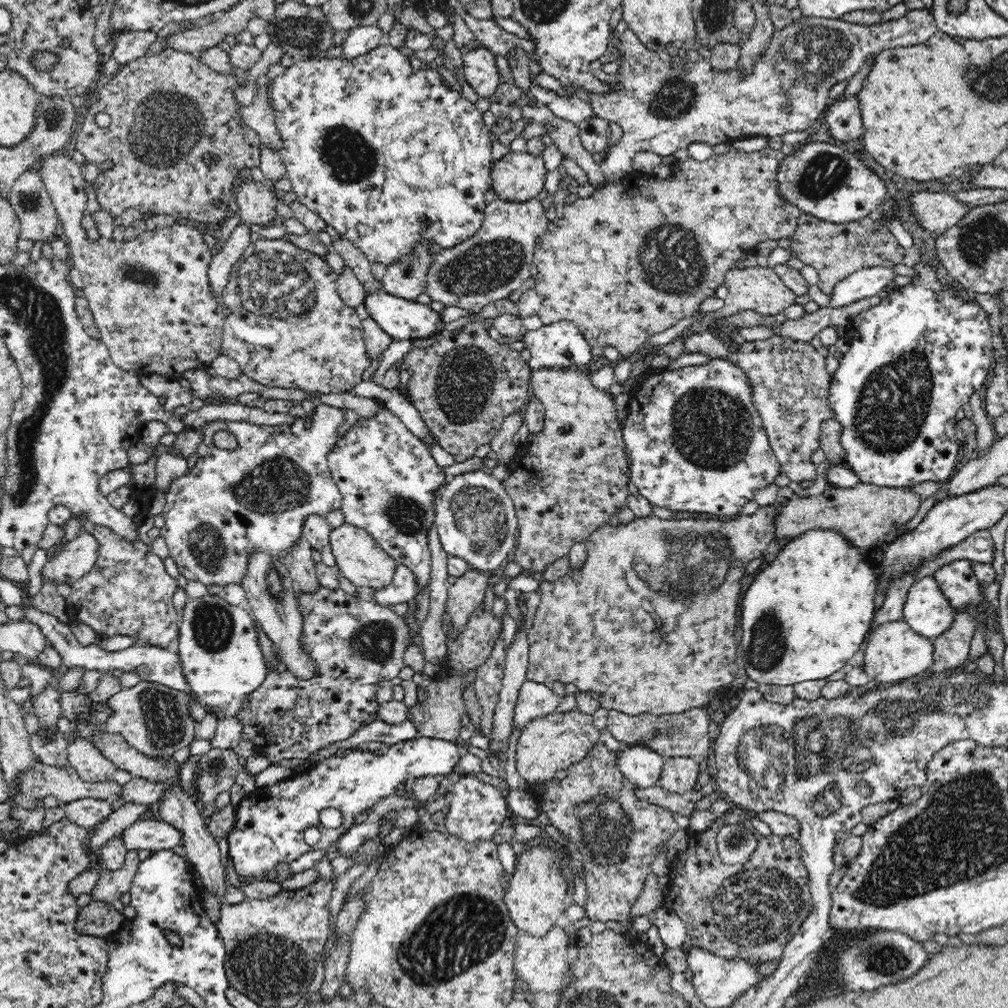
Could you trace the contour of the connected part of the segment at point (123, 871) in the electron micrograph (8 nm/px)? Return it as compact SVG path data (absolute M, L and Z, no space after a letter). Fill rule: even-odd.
M127 851L125 865L120 870L108 871L103 869L98 882L89 893L91 900L112 903L114 900L118 900L124 892L128 892L143 855L142 852Z

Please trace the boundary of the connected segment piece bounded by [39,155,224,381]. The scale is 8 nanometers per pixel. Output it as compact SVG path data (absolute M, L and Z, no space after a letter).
M50 155L40 166L42 181L52 196L56 213L64 230L60 236L68 246L68 259L82 275L84 290L80 295L88 301L101 341L106 345L112 362L138 377L166 375L180 381L188 370L206 370L211 362L222 355L224 310L210 293L208 266L212 260L210 248L202 239L199 229L190 228L181 221L172 226L145 231L135 239L122 241L91 240L82 226L86 215L87 184L82 168L74 159Z

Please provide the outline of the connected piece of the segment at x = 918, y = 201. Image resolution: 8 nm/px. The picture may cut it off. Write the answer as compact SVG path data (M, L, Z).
M918 191L909 198L911 212L924 231L942 233L954 226L970 210L970 206L962 205L949 193Z

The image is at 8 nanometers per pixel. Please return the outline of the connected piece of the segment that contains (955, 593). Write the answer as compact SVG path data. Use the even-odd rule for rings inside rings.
M968 559L942 564L934 571L933 577L938 581L942 594L946 596L954 611L973 606L979 612L978 604L982 602L979 580L974 577Z

